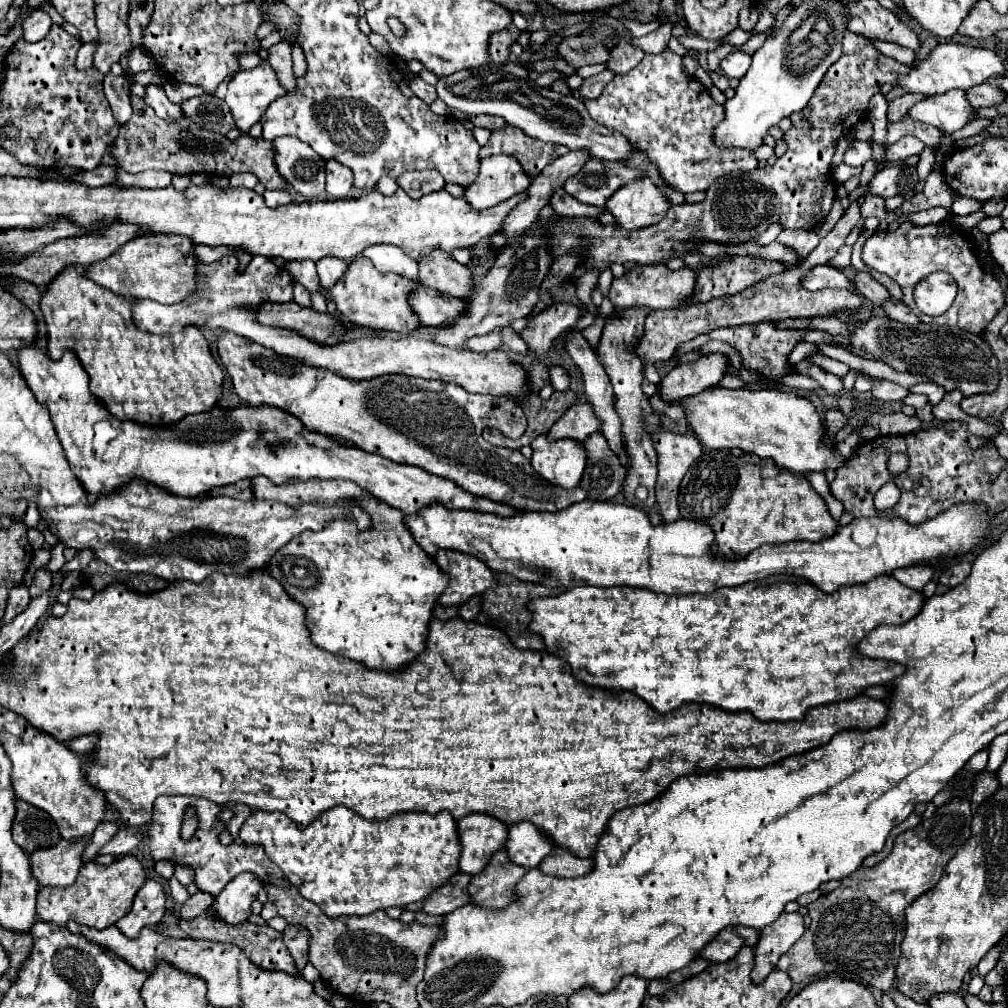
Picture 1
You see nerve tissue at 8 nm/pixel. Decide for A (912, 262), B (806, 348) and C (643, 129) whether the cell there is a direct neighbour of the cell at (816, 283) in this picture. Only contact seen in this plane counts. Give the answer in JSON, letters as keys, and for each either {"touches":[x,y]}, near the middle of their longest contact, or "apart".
{"A":"apart","B":"apart","C":"apart"}

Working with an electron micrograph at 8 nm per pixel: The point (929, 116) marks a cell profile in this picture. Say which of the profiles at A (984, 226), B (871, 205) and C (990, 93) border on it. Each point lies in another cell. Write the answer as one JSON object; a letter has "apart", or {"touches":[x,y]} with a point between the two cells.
{"A":"apart","B":"apart","C":{"touches":[969,100]}}

